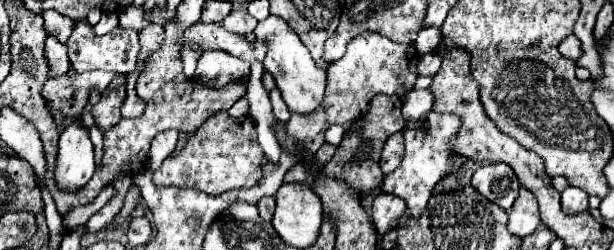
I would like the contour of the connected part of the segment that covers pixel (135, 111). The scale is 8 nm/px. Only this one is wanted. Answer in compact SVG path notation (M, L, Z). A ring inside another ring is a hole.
M138 69L132 75L128 75L128 81L126 81L126 101L124 101L122 109L120 109L122 117L140 117L144 113L144 105L146 103L142 103L136 97L138 95L136 93L136 79L138 79Z

